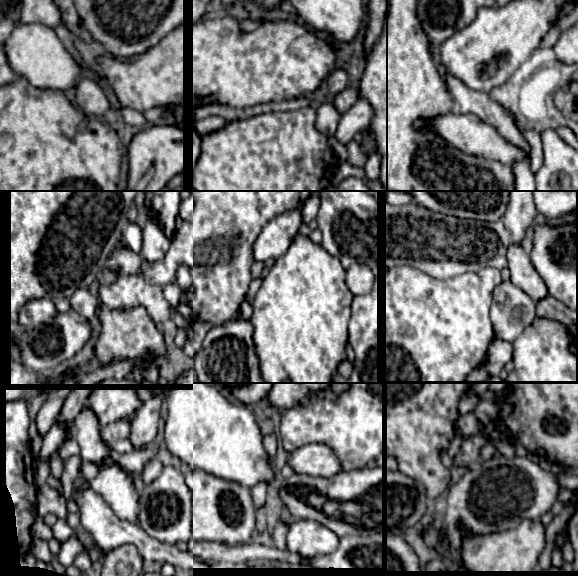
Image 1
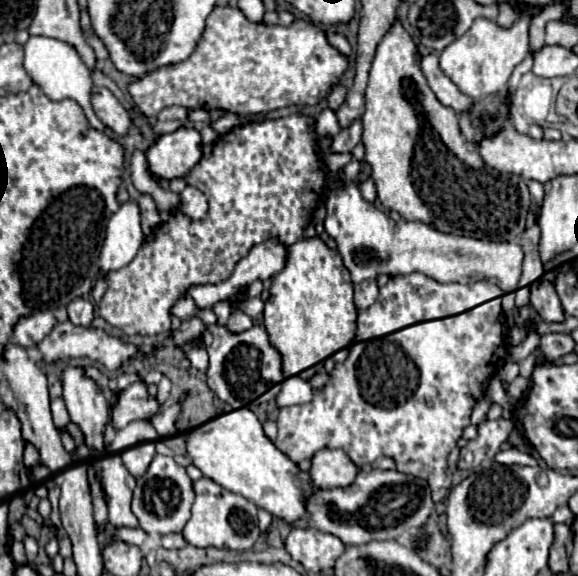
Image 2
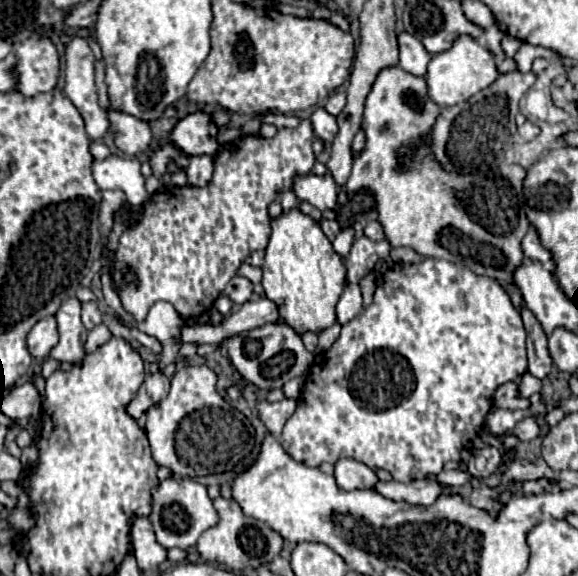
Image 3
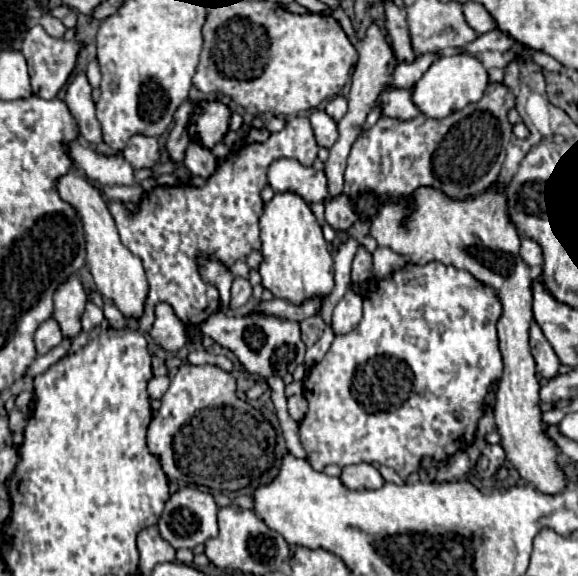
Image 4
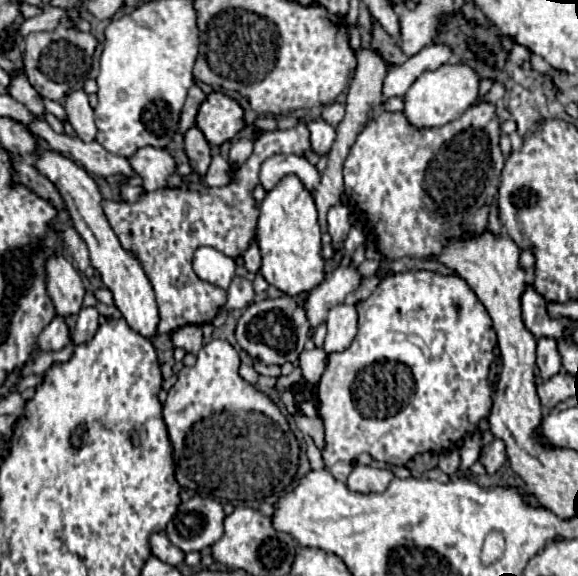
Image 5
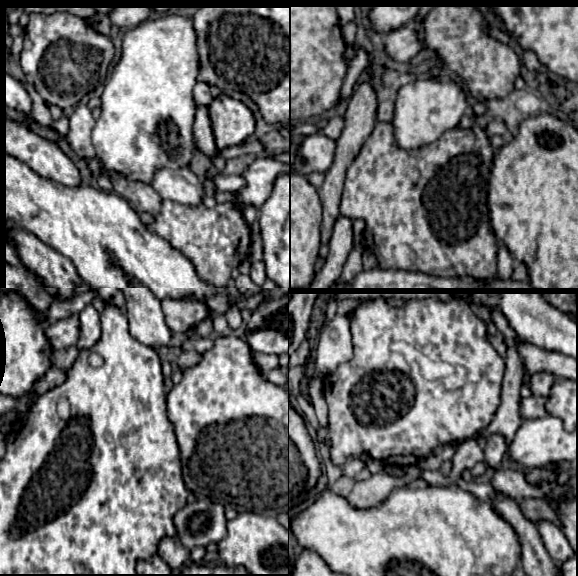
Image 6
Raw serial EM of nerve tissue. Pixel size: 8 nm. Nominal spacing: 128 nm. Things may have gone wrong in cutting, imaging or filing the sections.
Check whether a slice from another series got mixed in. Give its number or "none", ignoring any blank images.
none

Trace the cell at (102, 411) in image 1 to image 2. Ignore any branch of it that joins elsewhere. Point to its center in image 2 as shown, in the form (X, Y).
(134, 403)

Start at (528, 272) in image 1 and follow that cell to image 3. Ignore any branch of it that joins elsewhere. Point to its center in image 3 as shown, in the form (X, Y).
(569, 352)

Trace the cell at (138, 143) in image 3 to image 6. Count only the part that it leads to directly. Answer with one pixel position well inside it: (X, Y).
(179, 186)

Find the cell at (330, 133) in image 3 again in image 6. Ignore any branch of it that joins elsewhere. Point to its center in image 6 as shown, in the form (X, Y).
(317, 153)

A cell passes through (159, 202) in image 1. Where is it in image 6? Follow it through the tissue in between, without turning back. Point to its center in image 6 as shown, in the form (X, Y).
(233, 123)

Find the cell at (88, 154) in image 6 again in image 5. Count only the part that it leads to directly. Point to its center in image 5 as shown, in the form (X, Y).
(80, 115)

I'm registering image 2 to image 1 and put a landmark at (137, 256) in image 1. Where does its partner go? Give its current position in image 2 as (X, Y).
(128, 259)

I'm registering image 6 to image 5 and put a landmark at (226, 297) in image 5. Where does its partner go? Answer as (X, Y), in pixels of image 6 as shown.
(225, 295)

